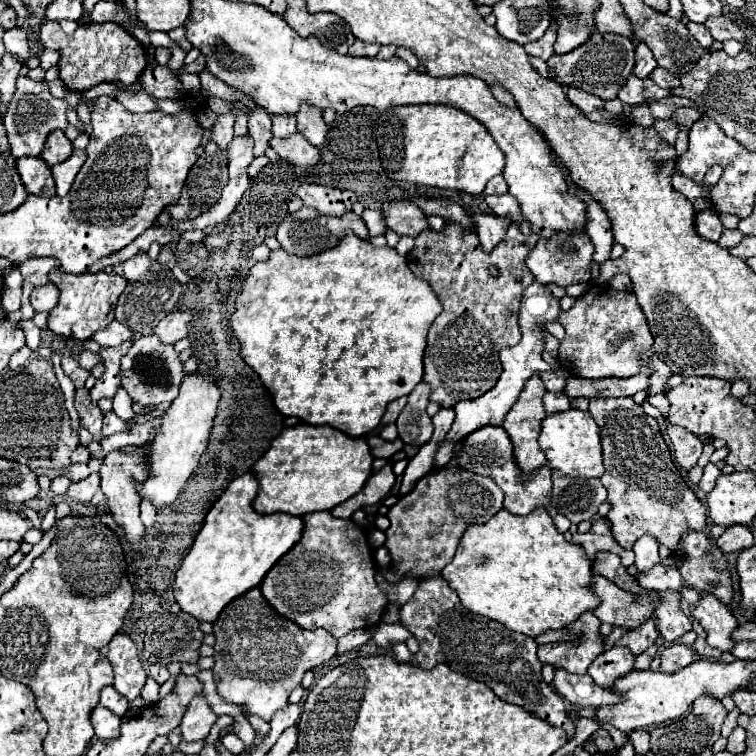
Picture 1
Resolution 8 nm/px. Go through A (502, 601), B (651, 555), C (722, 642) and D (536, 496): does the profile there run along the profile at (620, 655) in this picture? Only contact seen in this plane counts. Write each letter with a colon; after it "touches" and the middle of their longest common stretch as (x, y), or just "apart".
A: apart
B: apart
C: apart
D: apart

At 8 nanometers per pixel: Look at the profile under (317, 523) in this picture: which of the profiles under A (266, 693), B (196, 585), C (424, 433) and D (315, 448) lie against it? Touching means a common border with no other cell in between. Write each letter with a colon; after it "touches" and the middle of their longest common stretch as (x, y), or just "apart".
A: touches (291, 620)
B: touches (286, 551)
C: apart
D: touches (316, 511)

